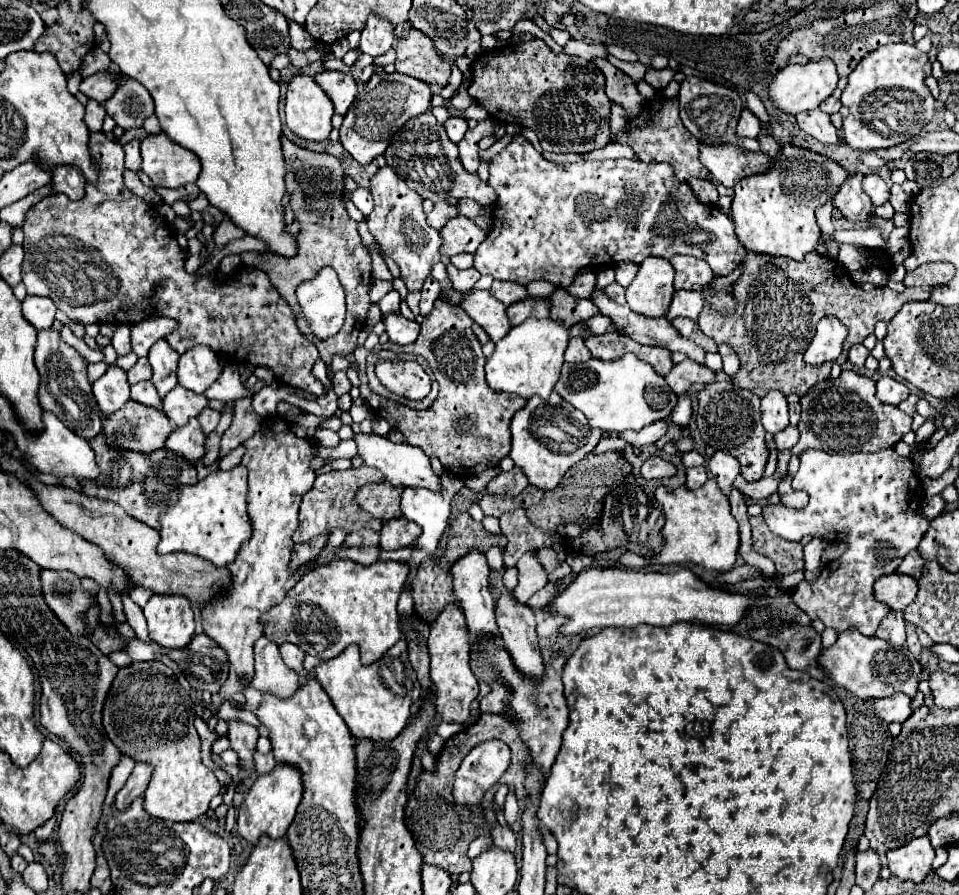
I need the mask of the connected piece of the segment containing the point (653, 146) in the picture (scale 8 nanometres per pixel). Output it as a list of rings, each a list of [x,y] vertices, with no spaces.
[[[655,100],[651,106],[645,106],[645,110],[629,122],[627,132],[619,134],[615,142],[627,144],[635,150],[635,154],[643,162],[667,162],[673,166],[677,178],[681,182],[687,182],[687,178],[703,178],[707,180],[711,174],[709,170],[699,162],[699,142],[695,136],[691,136],[681,118],[679,118],[679,104],[677,100]]]

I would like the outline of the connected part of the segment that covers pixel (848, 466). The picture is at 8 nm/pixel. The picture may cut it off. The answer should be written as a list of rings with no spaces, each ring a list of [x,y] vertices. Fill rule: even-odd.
[[[893,448],[879,450],[875,454],[851,454],[851,456],[839,456],[839,454],[827,454],[823,450],[807,450],[801,454],[801,466],[799,472],[793,477],[791,486],[795,490],[809,494],[809,504],[801,510],[787,508],[785,504],[765,504],[763,506],[763,518],[773,534],[785,538],[785,540],[799,542],[804,536],[821,537],[828,542],[835,540],[845,542],[847,550],[839,560],[825,566],[821,576],[813,586],[807,582],[797,584],[797,590],[793,594],[793,602],[811,618],[819,618],[825,622],[827,628],[833,628],[837,632],[847,630],[849,626],[855,626],[861,634],[873,636],[883,616],[887,616],[891,610],[877,602],[873,598],[873,582],[883,574],[893,574],[899,568],[899,562],[919,546],[923,534],[927,532],[929,518],[923,514],[923,484],[919,476],[913,470],[911,458],[901,458]]]

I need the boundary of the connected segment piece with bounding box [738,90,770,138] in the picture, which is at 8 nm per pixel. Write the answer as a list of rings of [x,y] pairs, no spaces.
[[[748,90],[738,91],[746,98],[746,105],[760,120],[762,124],[761,132],[758,138],[762,135],[767,135],[766,125],[770,122],[770,117],[767,114],[767,111],[764,107],[764,104],[761,102],[760,98],[753,94],[753,92]]]

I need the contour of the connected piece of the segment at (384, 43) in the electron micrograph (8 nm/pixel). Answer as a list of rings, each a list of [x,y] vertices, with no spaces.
[[[375,14],[369,18],[365,30],[361,32],[361,44],[359,48],[369,54],[369,56],[381,56],[385,54],[391,46],[393,46],[393,26],[381,18],[377,18]]]

